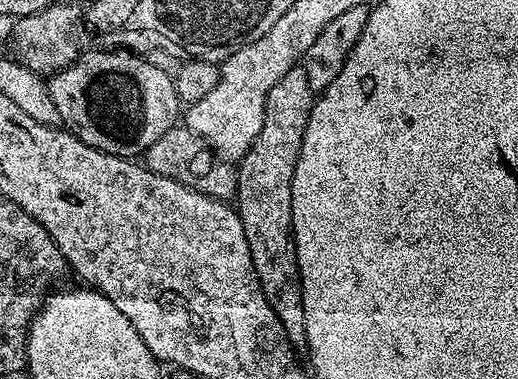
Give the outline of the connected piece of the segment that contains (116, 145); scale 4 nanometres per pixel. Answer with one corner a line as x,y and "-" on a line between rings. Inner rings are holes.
95,49
80,54
64,71
56,71
46,84
53,105
57,107
59,123
85,145
96,147
110,155
142,156
166,131
176,126
181,115
181,104
175,92
175,81
170,74
149,65
142,54
126,49

